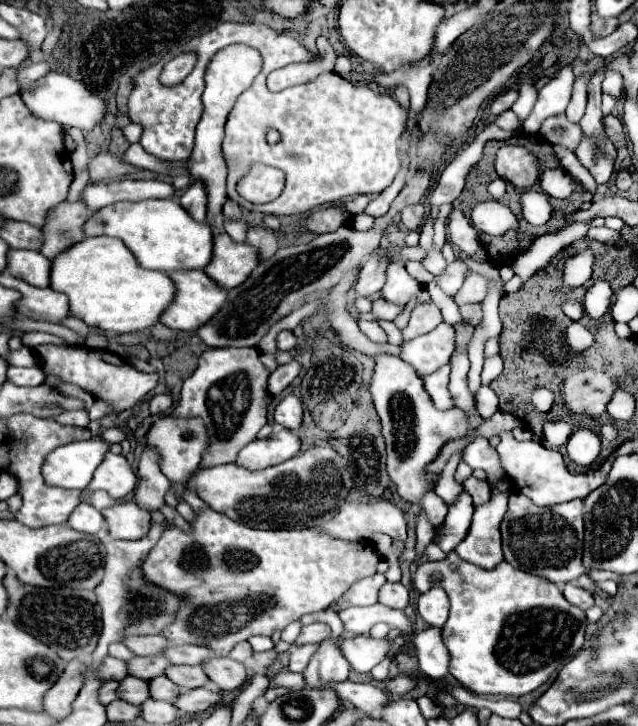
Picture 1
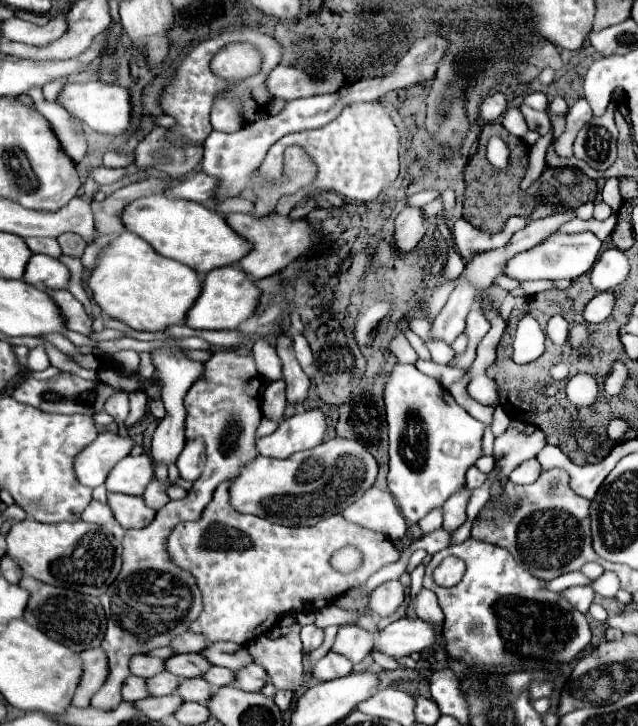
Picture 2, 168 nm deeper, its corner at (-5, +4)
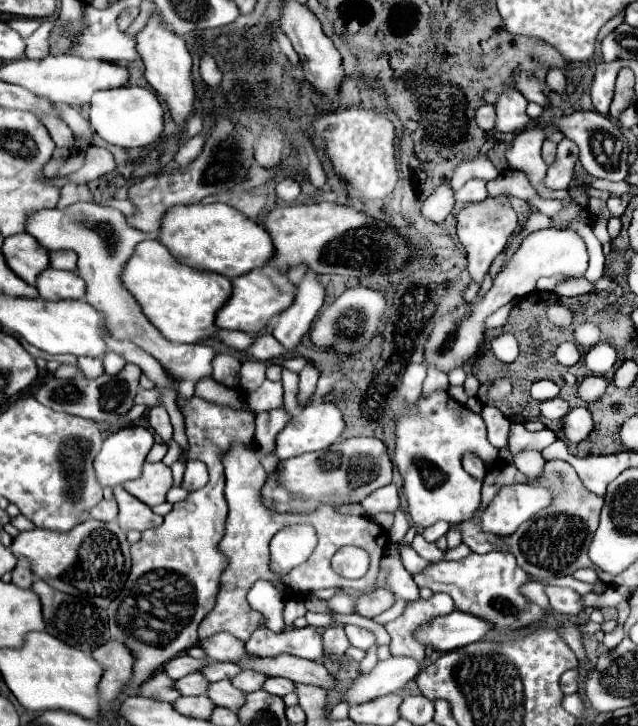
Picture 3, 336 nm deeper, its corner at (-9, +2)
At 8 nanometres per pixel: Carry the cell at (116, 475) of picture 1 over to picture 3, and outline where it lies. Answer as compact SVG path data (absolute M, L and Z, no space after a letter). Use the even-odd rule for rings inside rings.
M145 463L143 475L135 481L123 483L123 487L145 505L155 507L165 501L167 491L173 487L173 475L165 463Z

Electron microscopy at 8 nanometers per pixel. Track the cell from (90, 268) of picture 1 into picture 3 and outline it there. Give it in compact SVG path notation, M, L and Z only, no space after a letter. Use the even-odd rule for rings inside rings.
M141 241L121 275L125 287L141 301L145 315L173 343L201 343L215 335L217 311L231 297L231 281L213 271L197 271L181 265L159 241Z

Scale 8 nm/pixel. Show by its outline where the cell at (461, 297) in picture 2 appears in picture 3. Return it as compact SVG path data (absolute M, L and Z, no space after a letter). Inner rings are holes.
M495 195L495 197L487 197L479 203L471 203L467 207L463 207L457 213L457 235L461 245L467 251L467 259L469 259L469 275L473 277L475 283L483 281L483 275L489 271L493 259L505 249L509 237L517 231L517 215L511 207L509 195Z

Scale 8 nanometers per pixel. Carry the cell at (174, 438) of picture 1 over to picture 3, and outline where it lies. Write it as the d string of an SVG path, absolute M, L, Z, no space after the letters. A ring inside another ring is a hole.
M187 461L187 469L185 469L181 487L185 491L197 491L203 485L207 485L207 481L209 481L209 475L207 475L205 465L201 461Z

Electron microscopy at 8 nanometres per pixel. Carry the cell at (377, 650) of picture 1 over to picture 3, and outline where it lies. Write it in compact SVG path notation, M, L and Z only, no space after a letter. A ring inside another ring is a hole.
M453 611L445 617L437 617L437 621L425 625L425 629L419 629L417 639L425 647L433 647L437 651L453 651L481 641L491 629L493 625L481 617Z

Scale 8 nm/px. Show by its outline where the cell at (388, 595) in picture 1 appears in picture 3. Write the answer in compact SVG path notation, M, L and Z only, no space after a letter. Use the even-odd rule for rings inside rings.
M375 589L375 591L365 593L359 599L355 599L353 611L361 617L373 619L375 615L387 611L393 603L395 603L395 597L389 593L389 589Z

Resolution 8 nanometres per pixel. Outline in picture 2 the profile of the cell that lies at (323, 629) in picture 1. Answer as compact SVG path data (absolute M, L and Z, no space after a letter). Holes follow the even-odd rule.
M305 625L301 629L301 641L303 641L303 651L309 653L313 649L317 649L321 643L323 643L323 631L321 627L315 627L315 625Z

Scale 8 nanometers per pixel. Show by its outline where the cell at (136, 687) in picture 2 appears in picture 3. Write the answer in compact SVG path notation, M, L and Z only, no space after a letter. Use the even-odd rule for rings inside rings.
M157 671L151 679L147 679L141 687L139 687L139 695L157 699L157 701L177 701L181 697L181 693L175 689L175 681L171 677L167 677L163 671Z

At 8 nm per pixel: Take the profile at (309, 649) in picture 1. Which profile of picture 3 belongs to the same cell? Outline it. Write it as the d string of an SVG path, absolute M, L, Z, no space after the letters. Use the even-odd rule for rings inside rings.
M331 625L325 629L323 633L323 649L325 653L335 653L335 655L341 655L347 651L349 647L349 639L343 631L343 625Z

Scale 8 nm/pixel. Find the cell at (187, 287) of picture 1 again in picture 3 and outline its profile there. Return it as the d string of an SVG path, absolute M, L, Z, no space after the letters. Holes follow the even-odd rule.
M267 265L263 269L255 269L253 273L231 279L233 281L233 297L225 303L225 307L217 315L217 327L235 329L245 333L259 333L267 327L269 319L285 311L293 305L297 287L287 279L285 271L279 271L275 265Z

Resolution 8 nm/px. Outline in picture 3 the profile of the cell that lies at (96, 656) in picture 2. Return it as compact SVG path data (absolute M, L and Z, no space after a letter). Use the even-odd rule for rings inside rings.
M107 641L105 645L93 651L93 657L101 665L105 665L105 673L99 685L101 701L105 703L115 701L121 695L123 687L131 681L133 665L135 665L133 651L125 647L121 641Z

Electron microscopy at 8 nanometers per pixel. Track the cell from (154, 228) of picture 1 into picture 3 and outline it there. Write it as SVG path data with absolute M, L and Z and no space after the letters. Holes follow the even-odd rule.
M197 203L169 209L169 213L165 213L165 223L161 223L159 235L161 235L159 241L177 257L177 261L193 269L223 273L229 279L267 265L275 253L267 229L225 203L211 203L211 205Z

